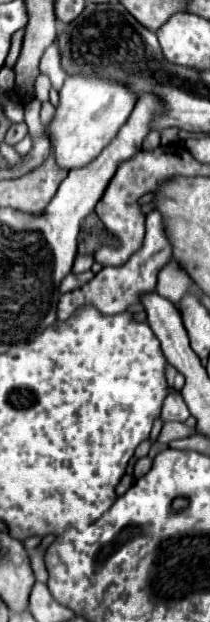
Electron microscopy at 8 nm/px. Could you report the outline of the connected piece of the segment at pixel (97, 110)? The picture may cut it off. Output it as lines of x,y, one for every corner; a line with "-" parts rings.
69,75
65,79
59,97
61,101
53,123
49,125
49,135
55,145
57,165
65,169
75,169
93,161
101,153
101,149
115,137
115,131
119,131
119,127
127,121
137,101
137,93
123,81
75,75

